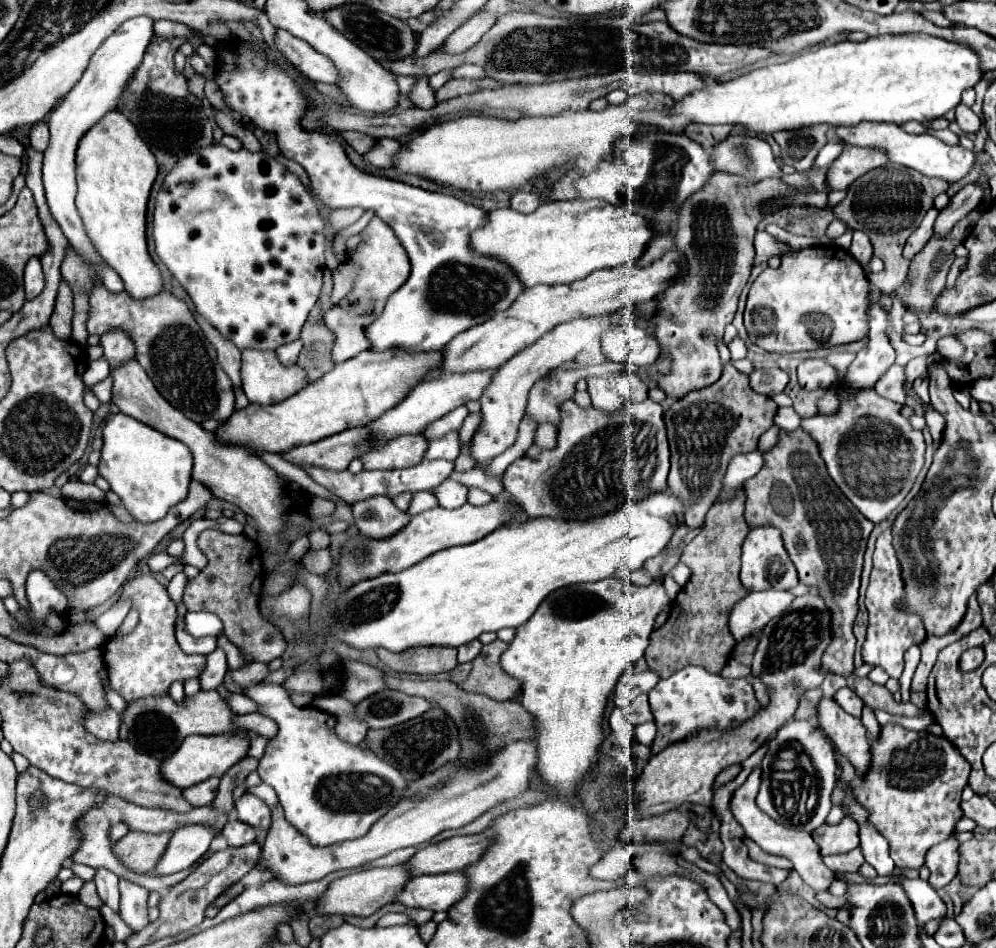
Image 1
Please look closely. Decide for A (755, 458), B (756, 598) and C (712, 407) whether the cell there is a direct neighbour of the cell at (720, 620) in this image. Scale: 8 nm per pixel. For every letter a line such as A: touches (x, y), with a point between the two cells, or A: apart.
A: touches (732, 494)
B: touches (729, 615)
C: touches (706, 513)

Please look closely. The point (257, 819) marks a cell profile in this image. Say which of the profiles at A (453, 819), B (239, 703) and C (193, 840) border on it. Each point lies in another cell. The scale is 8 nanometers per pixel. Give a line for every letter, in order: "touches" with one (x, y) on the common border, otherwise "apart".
A: touches (267, 806)
B: apart
C: apart

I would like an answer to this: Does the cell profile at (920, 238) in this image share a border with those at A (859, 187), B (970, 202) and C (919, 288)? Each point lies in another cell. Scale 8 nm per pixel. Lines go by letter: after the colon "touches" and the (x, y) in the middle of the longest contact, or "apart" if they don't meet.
A: touches (912, 232)
B: touches (933, 223)
C: touches (923, 247)

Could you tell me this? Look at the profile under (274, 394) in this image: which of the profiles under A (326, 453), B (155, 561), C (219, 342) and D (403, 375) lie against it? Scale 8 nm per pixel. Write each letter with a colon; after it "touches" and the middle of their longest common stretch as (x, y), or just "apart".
A: apart
B: apart
C: touches (240, 368)
D: touches (282, 400)

